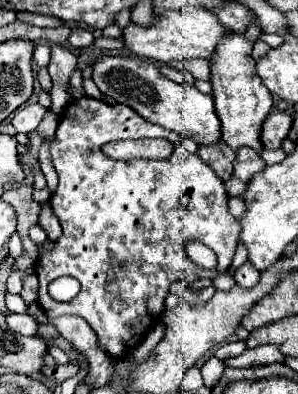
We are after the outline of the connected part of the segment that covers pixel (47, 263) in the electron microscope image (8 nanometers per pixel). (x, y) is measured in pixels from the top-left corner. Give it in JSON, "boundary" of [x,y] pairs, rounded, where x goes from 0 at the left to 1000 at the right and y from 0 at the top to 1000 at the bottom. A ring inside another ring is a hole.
{"boundary":[[[319,249],[245,254],[205,289],[191,360],[171,371],[171,411],[198,442],[198,477],[178,492],[178,538],[198,553],[211,594],[178,614],[164,640],[131,645],[117,680],[131,706],[124,766],[164,807],[211,797],[272,802],[319,838],[332,883],[379,914],[399,914],[500,848],[520,807],[534,807],[554,782],[554,756],[587,711],[641,721],[674,706],[721,706],[728,690],[755,690],[775,675],[809,569],[768,543],[768,497],[748,457],[661,391],[628,391],[587,335],[493,310],[433,269],[372,269]],[[413,350],[560,350],[581,365],[581,386],[554,406],[379,406],[346,391],[339,376],[359,360]],[[641,609],[681,614],[728,645],[728,690],[668,680],[641,665],[621,635],[621,619]],[[198,701],[238,701],[272,716],[272,741],[252,761],[191,766],[164,751],[158,726]]]}

